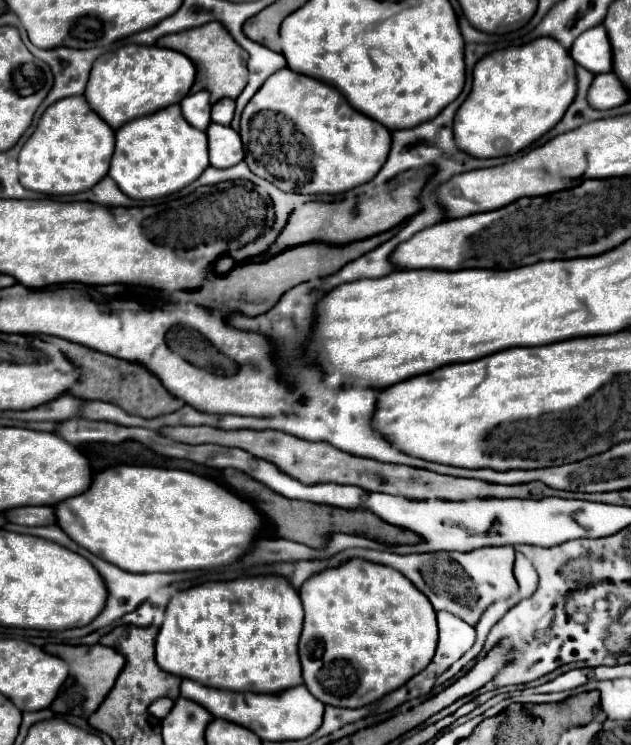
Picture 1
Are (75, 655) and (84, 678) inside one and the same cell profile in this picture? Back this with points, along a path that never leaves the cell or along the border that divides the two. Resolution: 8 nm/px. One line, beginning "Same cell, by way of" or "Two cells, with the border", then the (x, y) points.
Same cell, by way of (84, 667)

